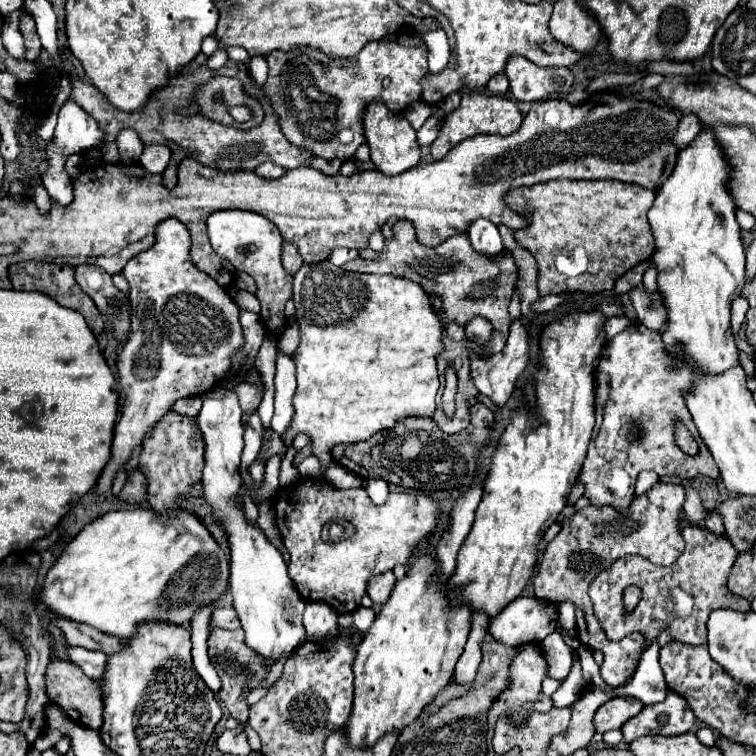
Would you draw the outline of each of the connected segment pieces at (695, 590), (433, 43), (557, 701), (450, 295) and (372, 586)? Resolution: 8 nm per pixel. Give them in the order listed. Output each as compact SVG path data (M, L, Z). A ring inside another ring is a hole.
M692 525L682 527L682 537L686 541L686 547L684 553L676 559L676 565L672 563L668 567L662 567L650 563L648 559L628 555L626 559L618 559L618 563L614 563L608 571L600 573L590 583L588 595L594 607L594 615L610 639L622 639L630 631L640 631L644 635L644 649L648 649L662 631L670 631L670 637L680 643L702 645L706 643L706 621L714 609L734 609L742 613L750 611L750 601L732 595L726 587L730 567L734 565L734 559L738 555L738 551L734 551L734 545L726 537L716 537L708 529ZM628 585L638 585L642 589L642 599L630 615L624 613L622 605L622 593ZM672 587L680 587L694 597L694 609L690 617L676 619L672 613L664 611L664 601Z
M432 29L432 31L414 31L416 37L420 37L428 49L428 65L432 73L440 73L450 57L450 45L446 39L446 33L442 29Z
M574 655L574 667L568 675L568 679L558 687L558 691L552 695L554 707L570 707L582 693L586 681L582 677L582 669L580 669L580 661L578 655Z
M398 221L392 227L392 233L394 235L390 239L386 239L386 245L378 253L376 259L372 259L372 261L352 259L342 269L360 271L360 273L388 273L394 277L404 277L404 279L416 281L428 295L438 295L442 299L442 311L446 315L442 319L442 327L444 327L442 355L448 357L448 363L452 363L452 367L456 369L456 375L458 375L456 413L452 419L448 419L448 431L458 433L458 431L466 429L468 421L470 421L466 399L478 395L478 389L474 387L472 377L470 377L470 353L474 353L478 357L496 355L506 345L506 335L510 333L508 305L514 295L514 279L516 279L514 259L510 259L510 255L506 255L506 251L502 255L498 255L498 259L486 259L484 255L478 255L470 247L470 241L464 233L446 239L438 247L424 247L422 243L418 243L418 239L414 235L414 227L408 221ZM474 317L484 317L494 327L490 343L486 347L478 345L474 341L456 343L448 337L448 333L446 333L448 321L456 321L460 327L466 327L466 323Z
M386 571L382 575L376 575L368 581L368 595L374 603L384 603L390 595L390 591L394 589L394 583L396 583L396 577L392 571Z

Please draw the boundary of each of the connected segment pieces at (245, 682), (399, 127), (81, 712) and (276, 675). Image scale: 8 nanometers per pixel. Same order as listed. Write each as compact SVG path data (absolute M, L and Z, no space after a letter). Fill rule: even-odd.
M212 627L210 637L208 637L208 655L210 655L210 661L212 661L218 677L222 679L222 691L218 695L220 701L230 711L230 715L238 723L244 725L246 719L248 719L246 691L260 687L260 681L266 677L268 667L262 667L262 663L258 663L258 655L248 651L248 647L242 643L242 629L226 631L226 629L220 629L220 627Z
M380 99L370 101L364 111L364 135L366 135L366 145L370 147L370 161L378 171L386 175L398 175L418 165L420 147L416 143L416 131L402 115L392 113Z
M52 655L52 661L46 669L46 691L48 697L54 705L58 705L74 723L80 723L84 727L90 729L100 729L102 725L102 691L98 687L96 681L86 679L86 675L82 675L80 667L74 667L74 663L58 659Z
M290 655L282 657L282 659L271 666L266 679L262 682L262 687L269 687L281 677L284 663L288 660L289 657Z

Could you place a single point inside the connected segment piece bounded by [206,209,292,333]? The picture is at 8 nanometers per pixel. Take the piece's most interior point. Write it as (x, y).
(252, 244)

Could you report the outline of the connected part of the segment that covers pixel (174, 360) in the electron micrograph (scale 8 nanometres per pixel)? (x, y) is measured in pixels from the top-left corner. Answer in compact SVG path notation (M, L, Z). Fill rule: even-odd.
M164 219L156 227L156 243L148 251L134 255L124 267L122 275L130 285L130 303L132 303L132 319L130 319L130 335L118 353L118 381L124 389L124 405L120 421L116 423L116 437L112 443L112 457L106 463L100 481L98 493L110 489L116 471L128 461L132 449L142 443L146 433L156 425L156 419L162 419L172 407L176 399L194 397L210 391L230 369L230 355L240 347L242 327L238 323L238 305L230 299L230 295L206 273L198 271L194 263L190 263L190 233L178 219Z

